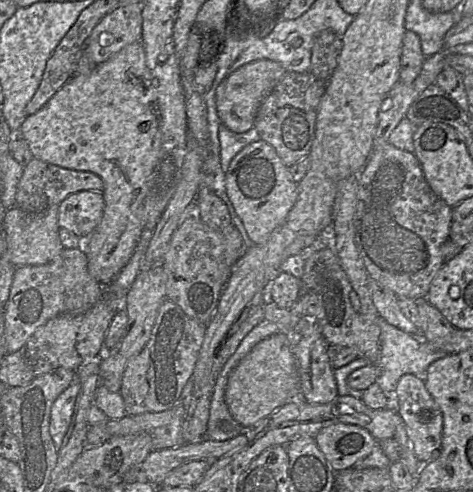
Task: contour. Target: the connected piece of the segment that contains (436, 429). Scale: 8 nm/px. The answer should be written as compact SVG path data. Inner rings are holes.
M404 374L398 381L392 399L396 410L405 423L407 436L412 441L416 457L427 463L431 460L434 450L440 449L443 429L443 415L431 394L428 392L423 377L414 374Z

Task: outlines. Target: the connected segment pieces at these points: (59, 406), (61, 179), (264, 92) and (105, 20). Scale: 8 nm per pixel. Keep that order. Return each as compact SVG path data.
M77 376L51 407L49 433L57 450L62 445L74 414L76 399L80 391L80 384L76 379Z
M34 158L24 167L18 183L15 206L33 213L39 213L53 205L59 205L69 195L80 191L103 192L104 183L92 172L62 168Z
M260 59L249 62L236 69L218 85L215 94L215 103L221 123L235 133L244 133L254 127L257 111L285 75L283 66L269 59Z
M142 3L119 7L104 16L85 42L84 53L94 64L107 61L124 47L141 41Z

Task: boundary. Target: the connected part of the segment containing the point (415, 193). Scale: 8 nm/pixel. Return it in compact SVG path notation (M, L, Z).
M386 142L382 146L378 146L372 149L370 157L358 176L358 190L357 190L357 204L354 214L354 239L358 249L358 252L363 260L365 268L370 277L375 280L382 287L393 292L397 297L407 297L411 299L426 298L430 288L430 284L439 269L445 262L441 247L449 239L450 226L452 220L452 208L447 205L442 199L440 199L430 188L427 183L421 165L413 153L401 150Z

